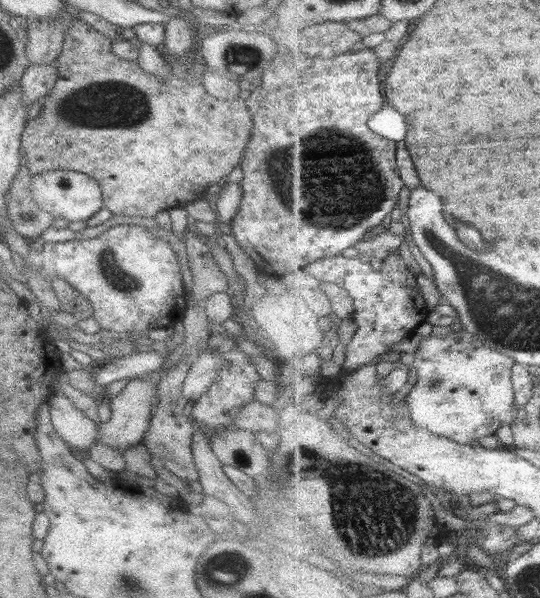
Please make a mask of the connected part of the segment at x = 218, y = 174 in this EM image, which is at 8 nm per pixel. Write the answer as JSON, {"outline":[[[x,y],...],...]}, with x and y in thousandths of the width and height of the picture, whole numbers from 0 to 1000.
{"outline":[[[135,32],[130,38],[113,77],[111,90],[102,97],[107,114],[106,130],[98,151],[78,166],[81,167],[70,194],[46,204],[44,217],[39,221],[41,268],[44,283],[52,283],[57,293],[81,286],[119,283],[150,288],[172,298],[187,314],[191,346],[207,355],[209,360],[257,361],[259,365],[285,363],[296,351],[309,351],[319,346],[341,344],[378,328],[389,308],[411,306],[426,291],[426,286],[443,274],[454,244],[467,217],[467,199],[456,182],[452,167],[422,166],[407,167],[383,157],[376,139],[361,130],[359,120],[344,117],[337,129],[315,125],[306,134],[294,134],[291,127],[272,124],[263,112],[256,110],[250,99],[226,100],[204,85],[206,67],[196,59],[178,52],[152,33]]]}

